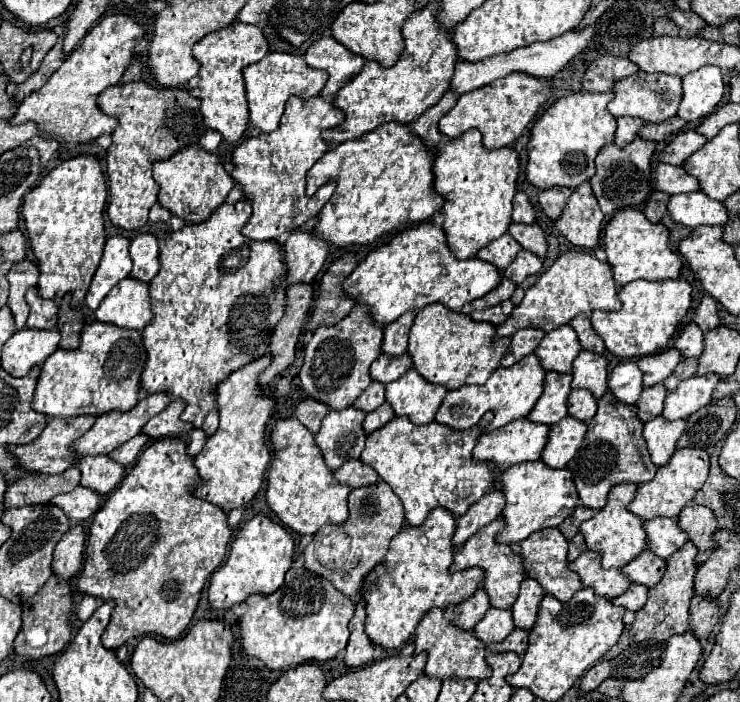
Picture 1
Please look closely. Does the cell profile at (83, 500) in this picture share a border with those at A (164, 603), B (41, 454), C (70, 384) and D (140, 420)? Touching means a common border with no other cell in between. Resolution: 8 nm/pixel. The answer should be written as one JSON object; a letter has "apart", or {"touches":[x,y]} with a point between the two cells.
{"A":{"touches":[99,507]},"B":"apart","C":"apart","D":"apart"}

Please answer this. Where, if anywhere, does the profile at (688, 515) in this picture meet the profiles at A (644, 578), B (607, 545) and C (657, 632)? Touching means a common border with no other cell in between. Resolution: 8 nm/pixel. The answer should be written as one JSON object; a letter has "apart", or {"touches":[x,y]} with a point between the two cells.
{"A":"apart","B":"apart","C":{"touches":[697,550]}}

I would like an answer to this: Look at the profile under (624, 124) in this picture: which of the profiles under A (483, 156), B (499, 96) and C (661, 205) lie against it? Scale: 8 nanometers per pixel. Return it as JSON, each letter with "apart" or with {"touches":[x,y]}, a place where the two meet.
{"A":"apart","B":"apart","C":"apart"}

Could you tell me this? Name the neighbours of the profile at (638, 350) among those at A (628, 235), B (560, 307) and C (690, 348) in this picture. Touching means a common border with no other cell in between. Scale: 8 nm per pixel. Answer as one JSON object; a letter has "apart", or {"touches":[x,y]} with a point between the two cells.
{"A":{"touches":[649,280]},"B":{"touches":[611,310]},"C":{"touches":[676,336]}}

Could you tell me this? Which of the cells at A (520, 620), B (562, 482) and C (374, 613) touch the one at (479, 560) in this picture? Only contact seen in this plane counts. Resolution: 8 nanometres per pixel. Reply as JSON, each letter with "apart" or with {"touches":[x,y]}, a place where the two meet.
{"A":{"touches":[518,592]},"B":{"touches":[501,531]},"C":{"touches":[467,567]}}

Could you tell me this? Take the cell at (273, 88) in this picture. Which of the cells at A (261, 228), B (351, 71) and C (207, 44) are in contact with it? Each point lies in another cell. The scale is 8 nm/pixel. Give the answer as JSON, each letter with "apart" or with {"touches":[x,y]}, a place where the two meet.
{"A":{"touches":[284,108]},"B":{"touches":[316,68]},"C":{"touches":[245,85]}}

